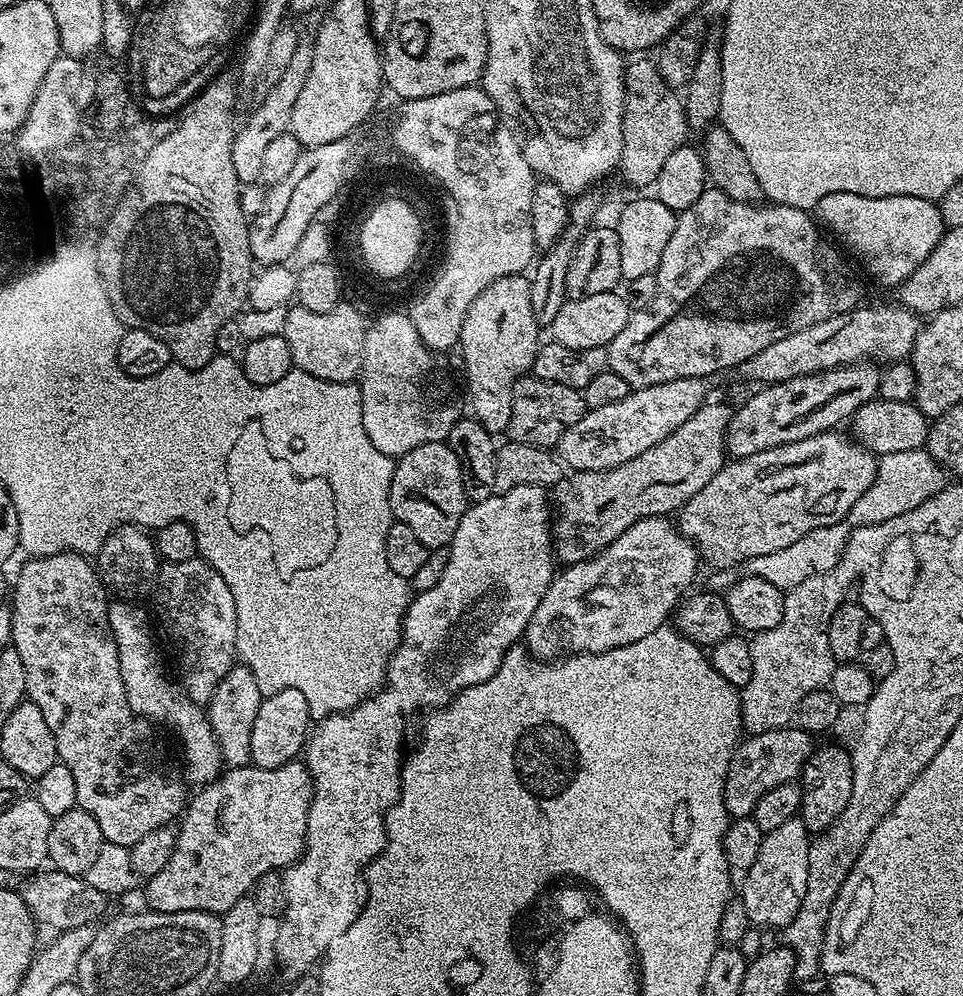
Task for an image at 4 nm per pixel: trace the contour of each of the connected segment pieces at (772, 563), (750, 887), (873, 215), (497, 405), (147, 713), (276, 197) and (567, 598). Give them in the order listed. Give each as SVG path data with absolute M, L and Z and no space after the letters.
M924 448L898 450L898 454L879 457L870 490L866 490L866 494L862 494L862 498L850 506L850 514L845 520L839 520L833 528L810 530L810 534L802 534L798 542L790 542L790 546L774 554L750 558L742 565L743 571L750 576L766 578L766 582L777 584L782 590L793 588L798 582L806 582L806 578L833 568L842 558L846 542L856 528L886 522L886 518L894 518L914 510L914 506L922 506L926 498L943 490L945 483L944 468Z
M793 818L782 822L778 830L770 830L763 833L761 846L758 849L758 856L754 864L743 873L744 881L739 881L738 898L746 906L746 913L749 915L749 922L761 930L776 928L783 930L786 925L798 914L798 906L802 906L806 894L806 874L808 873L808 855L810 854L810 833L804 825L803 819Z
M839 192L826 194L816 204L815 211L820 212L819 223L837 236L835 239L850 256L852 251L851 259L857 265L860 263L878 283L892 289L908 280L917 266L930 258L946 231L943 212L933 201L921 196L866 198L862 194Z
M527 275L498 278L498 282L490 282L490 286L486 286L486 290L482 290L482 294L470 302L470 310L466 310L466 322L462 322L458 353L464 359L464 380L468 383L468 396L472 399L471 415L487 432L507 433L512 388L520 381L520 377L531 373L536 352L542 343L540 332L542 326L534 318L532 286Z
M118 598L108 606L108 626L118 650L119 669L122 671L123 685L126 686L127 701L138 716L155 723L160 722L178 734L188 764L187 779L196 783L196 786L203 786L221 775L224 766L217 740L205 709L193 704L174 684L172 686L168 682L151 615L140 605L137 601Z
M345 138L334 142L326 142L326 146L304 148L298 158L298 163L294 166L294 170L290 170L290 174L286 174L286 178L282 178L282 182L271 185L267 189L268 197L265 198L260 213L254 218L251 217L248 225L250 254L257 265L282 264L295 257L298 242L302 242L302 234L306 234L306 230L311 225L316 207L319 207L332 194L333 189L336 188L341 176L343 176L344 161L348 160L348 145L349 143Z
M651 516L634 522L634 526L610 542L610 546L577 564L567 565L553 576L552 584L546 594L542 594L542 602L538 602L538 610L534 610L522 637L523 647L528 649L534 660L551 662L577 656L580 652L605 652L618 646L630 646L630 642L646 638L667 623L667 616L669 619L687 593L686 588L700 563L696 546L670 521L669 517Z

